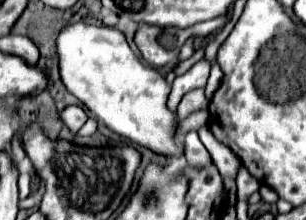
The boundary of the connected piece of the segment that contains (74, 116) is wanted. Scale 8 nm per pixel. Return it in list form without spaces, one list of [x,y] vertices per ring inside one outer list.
[[[69,106],[61,112],[61,120],[71,128],[71,132],[81,130],[81,126],[87,122],[87,112],[81,106]]]

